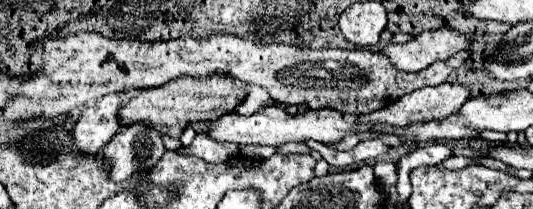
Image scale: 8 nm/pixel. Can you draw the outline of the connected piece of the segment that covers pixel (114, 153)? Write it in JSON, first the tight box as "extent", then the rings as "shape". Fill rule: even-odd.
{"extent":[102,124,164,182],"shape":[[[132,124],[132,128],[122,128],[102,150],[102,158],[108,162],[108,178],[112,182],[124,182],[132,174],[144,174],[148,168],[152,168],[164,154],[162,136],[158,132],[152,132],[152,128],[144,124]]]}

